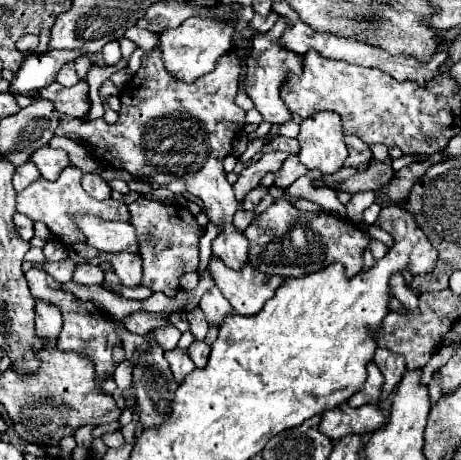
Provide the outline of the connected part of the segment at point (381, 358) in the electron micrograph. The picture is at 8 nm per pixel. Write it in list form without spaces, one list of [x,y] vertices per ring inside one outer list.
[[[378,348],[378,352],[374,354],[374,364],[380,368],[380,372],[384,376],[380,400],[386,400],[394,392],[394,388],[398,386],[398,382],[402,380],[404,372],[406,372],[404,358],[386,348]]]

